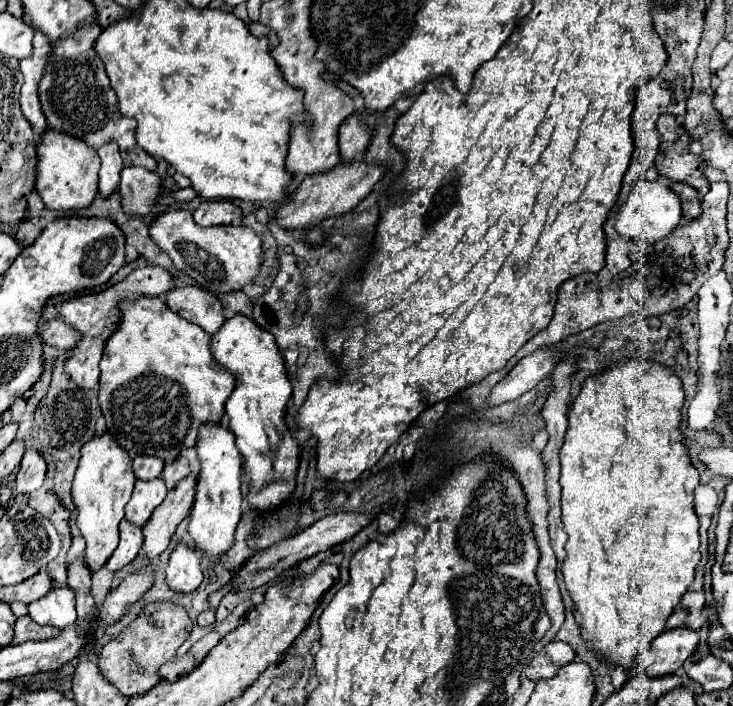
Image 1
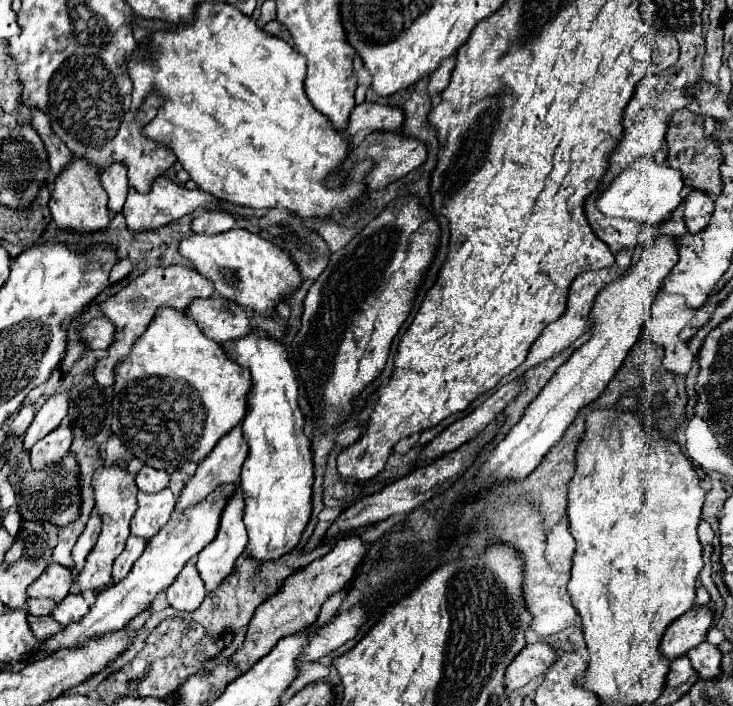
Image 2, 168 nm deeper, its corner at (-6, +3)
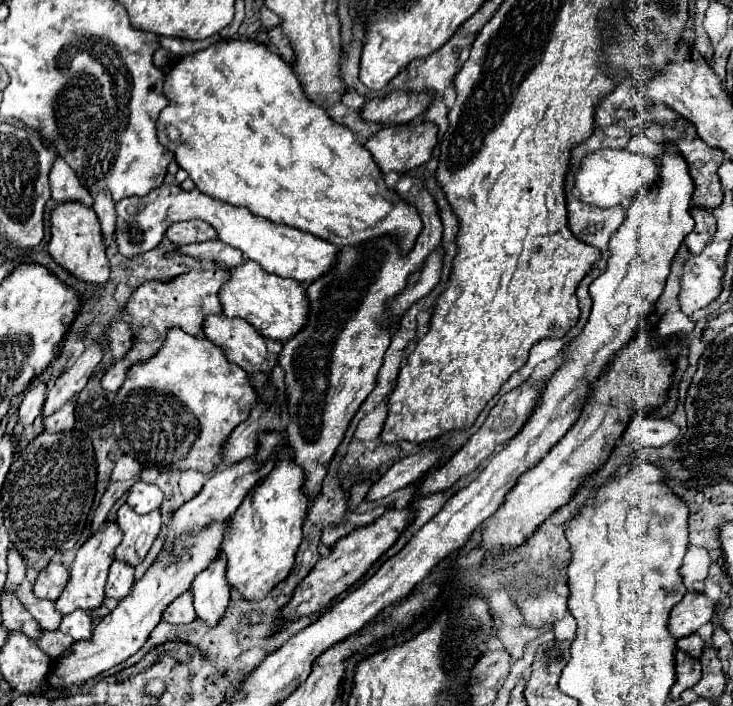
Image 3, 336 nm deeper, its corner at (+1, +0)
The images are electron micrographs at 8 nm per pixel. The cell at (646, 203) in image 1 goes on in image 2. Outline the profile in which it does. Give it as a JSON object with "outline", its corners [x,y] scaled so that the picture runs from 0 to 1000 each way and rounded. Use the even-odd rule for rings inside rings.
{"outline":[[[880,220],[855,234],[855,239],[850,239],[834,256],[834,262],[817,276],[814,293],[828,307],[858,307],[872,316],[899,319],[910,305],[915,305],[926,293],[929,268],[932,268],[932,254],[924,239],[913,234],[896,234],[891,220]]]}

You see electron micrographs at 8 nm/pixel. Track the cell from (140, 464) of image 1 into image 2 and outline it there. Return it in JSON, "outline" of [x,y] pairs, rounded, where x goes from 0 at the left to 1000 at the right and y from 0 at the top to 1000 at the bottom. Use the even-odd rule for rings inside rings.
{"outline":[[[198,659],[190,667],[190,673],[184,676],[184,684],[187,684],[187,693],[195,695],[195,698],[214,698],[214,695],[222,695],[231,687],[231,673],[222,664],[217,667],[217,664]]]}

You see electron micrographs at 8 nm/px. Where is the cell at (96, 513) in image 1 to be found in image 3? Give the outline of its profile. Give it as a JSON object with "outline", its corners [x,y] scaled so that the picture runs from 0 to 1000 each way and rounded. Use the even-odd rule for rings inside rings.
{"outline":[[[145,737],[139,751],[128,754],[106,779],[104,793],[98,796],[95,805],[95,822],[87,833],[87,839],[82,841],[82,847],[76,850],[76,864],[90,873],[95,867],[101,867],[104,861],[112,864],[123,864],[123,861],[134,861],[142,850],[142,830],[145,830],[145,816],[147,816],[147,805],[156,793],[156,779],[164,771],[164,745],[156,737]]]}

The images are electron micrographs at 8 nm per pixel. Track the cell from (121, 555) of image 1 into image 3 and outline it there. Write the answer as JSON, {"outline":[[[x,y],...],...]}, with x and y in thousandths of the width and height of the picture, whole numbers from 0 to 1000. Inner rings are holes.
{"outline":[[[156,793],[153,802],[150,802],[150,813],[147,813],[145,844],[166,850],[169,844],[175,844],[180,824],[183,824],[180,799],[169,799],[169,793]]]}

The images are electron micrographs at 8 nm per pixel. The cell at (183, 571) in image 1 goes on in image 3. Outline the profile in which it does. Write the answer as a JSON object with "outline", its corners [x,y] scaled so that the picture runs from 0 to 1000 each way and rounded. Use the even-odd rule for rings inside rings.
{"outline":[[[251,839],[251,844],[243,844],[240,850],[235,850],[235,856],[224,864],[221,878],[232,881],[232,884],[256,884],[267,875],[265,858],[262,858],[262,839]]]}

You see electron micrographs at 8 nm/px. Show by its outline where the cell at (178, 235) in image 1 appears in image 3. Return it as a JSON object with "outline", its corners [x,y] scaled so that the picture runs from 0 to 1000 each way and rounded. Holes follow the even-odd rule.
{"outline":[[[333,368],[327,380],[308,380],[308,382],[311,382],[311,397],[303,402],[297,416],[306,448],[333,450],[357,476],[385,484],[398,479],[417,459],[420,422],[417,422],[417,411],[404,397],[366,388],[347,368]]]}

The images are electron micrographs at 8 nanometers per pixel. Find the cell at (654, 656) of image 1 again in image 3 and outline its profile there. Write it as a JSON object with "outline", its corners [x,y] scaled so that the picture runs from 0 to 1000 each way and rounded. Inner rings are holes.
{"outline":[[[939,839],[930,853],[925,853],[914,867],[911,892],[920,904],[933,904],[950,895],[955,887],[971,878],[974,870],[974,850],[966,850],[960,841]]]}

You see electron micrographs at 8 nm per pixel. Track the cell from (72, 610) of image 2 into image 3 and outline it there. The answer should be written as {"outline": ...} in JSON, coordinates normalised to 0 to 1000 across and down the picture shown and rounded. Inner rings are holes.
{"outline":[[[104,864],[104,867],[93,870],[93,873],[87,873],[85,881],[82,881],[82,895],[98,901],[101,907],[117,907],[117,904],[123,904],[123,898],[126,898],[126,881],[123,881],[120,867]]]}

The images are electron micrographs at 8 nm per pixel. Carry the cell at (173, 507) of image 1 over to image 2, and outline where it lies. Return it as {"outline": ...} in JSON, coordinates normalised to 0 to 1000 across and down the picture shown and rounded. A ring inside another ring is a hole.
{"outline":[[[329,602],[312,610],[291,639],[271,656],[269,673],[252,687],[244,710],[241,724],[250,724],[282,704],[282,698],[293,695],[293,690],[307,684],[323,684],[326,667],[340,642],[340,630],[332,619]]]}

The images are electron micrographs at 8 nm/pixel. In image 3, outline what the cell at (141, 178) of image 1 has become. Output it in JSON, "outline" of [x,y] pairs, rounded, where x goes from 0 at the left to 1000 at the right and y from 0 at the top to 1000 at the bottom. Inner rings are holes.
{"outline":[[[221,261],[196,280],[169,280],[158,289],[158,300],[158,346],[164,360],[169,363],[186,363],[213,351],[226,323],[232,323],[240,314],[254,314],[265,309],[289,317],[297,326],[297,337],[303,343],[308,343],[317,351],[325,351],[336,365],[349,368],[363,385],[393,391],[407,399],[426,399],[437,394],[442,385],[447,385],[461,360],[458,348],[453,348],[445,340],[437,340],[434,334],[417,331],[404,323],[393,323],[390,317],[371,317],[371,312],[347,306],[344,300],[338,300],[338,295],[306,289],[289,278],[276,275],[267,266],[254,272],[240,261]]]}

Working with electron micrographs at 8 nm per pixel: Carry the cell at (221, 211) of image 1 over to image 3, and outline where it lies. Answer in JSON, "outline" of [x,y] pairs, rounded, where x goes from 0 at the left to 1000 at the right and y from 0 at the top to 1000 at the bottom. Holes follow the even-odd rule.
{"outline":[[[256,312],[256,314],[240,314],[226,326],[226,334],[248,348],[248,346],[265,346],[265,343],[281,343],[295,337],[295,326],[276,312]]]}

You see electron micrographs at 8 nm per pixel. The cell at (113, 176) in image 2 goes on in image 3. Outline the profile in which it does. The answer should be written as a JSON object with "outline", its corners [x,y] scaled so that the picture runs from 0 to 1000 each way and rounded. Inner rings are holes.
{"outline":[[[131,272],[126,275],[128,280],[128,300],[134,303],[134,312],[139,317],[139,331],[142,337],[147,337],[150,331],[156,331],[158,323],[158,289],[153,283],[153,278],[147,278],[147,272]]]}

